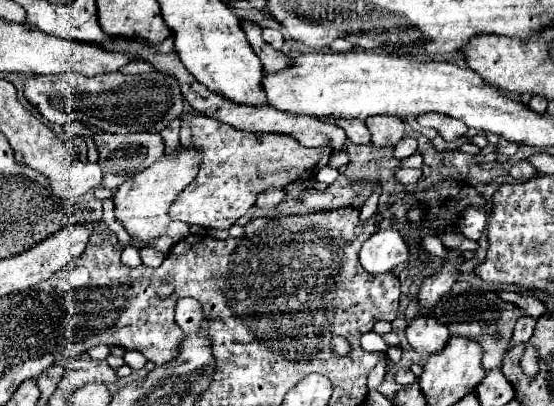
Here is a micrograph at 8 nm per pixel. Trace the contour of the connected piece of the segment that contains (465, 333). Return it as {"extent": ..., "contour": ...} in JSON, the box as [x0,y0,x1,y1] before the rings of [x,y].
{"extent":[433,291,525,371],"contour":[[[451,291],[449,295],[445,295],[445,299],[441,299],[441,303],[433,309],[433,315],[449,327],[451,333],[461,335],[461,337],[469,337],[475,339],[481,347],[483,347],[483,359],[481,365],[485,371],[493,371],[499,369],[505,353],[511,347],[511,337],[513,337],[513,327],[517,323],[519,317],[525,317],[525,309],[517,307],[515,303],[507,303],[501,297],[499,299],[491,299],[493,293],[485,293],[487,299],[467,299],[457,295],[455,291]]]}

